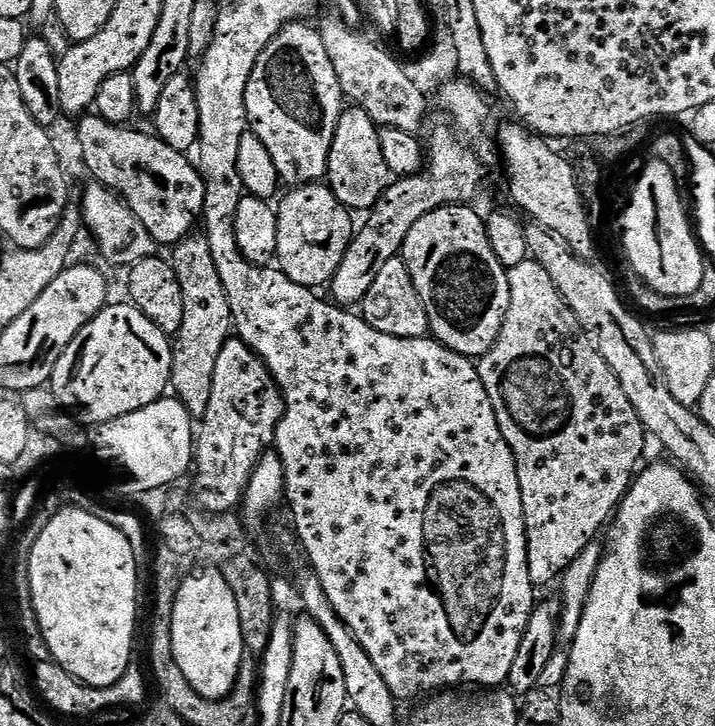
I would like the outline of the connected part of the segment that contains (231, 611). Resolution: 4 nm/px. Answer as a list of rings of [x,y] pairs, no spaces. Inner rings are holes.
[[[200,566],[197,572],[179,581],[173,606],[171,663],[204,700],[226,700],[236,688],[245,659],[242,622],[234,590],[219,567]]]

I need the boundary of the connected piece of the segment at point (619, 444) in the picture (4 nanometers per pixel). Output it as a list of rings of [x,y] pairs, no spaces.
[[[531,258],[518,262],[518,266],[508,269],[510,282],[510,306],[506,310],[506,318],[502,322],[502,330],[494,342],[494,346],[482,357],[479,357],[478,367],[482,386],[486,386],[486,394],[494,406],[494,414],[498,418],[498,426],[502,430],[502,438],[510,446],[516,456],[516,469],[518,470],[518,486],[522,490],[522,510],[524,511],[524,524],[528,527],[528,569],[533,585],[548,584],[551,580],[559,581],[571,563],[589,546],[592,539],[599,537],[606,525],[613,519],[614,513],[624,500],[624,495],[631,488],[634,477],[641,467],[640,459],[644,456],[644,440],[646,433],[644,423],[638,418],[630,398],[626,398],[622,390],[622,382],[610,370],[606,358],[602,358],[599,347],[594,343],[579,318],[570,310],[570,306],[562,298],[558,286],[554,286],[554,278],[546,274],[546,270],[537,260]]]

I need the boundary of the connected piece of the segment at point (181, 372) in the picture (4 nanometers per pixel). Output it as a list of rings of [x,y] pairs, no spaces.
[[[193,234],[181,240],[171,249],[170,263],[174,274],[178,274],[178,286],[182,286],[182,326],[174,337],[172,344],[172,383],[171,391],[175,399],[184,403],[186,410],[193,418],[203,418],[206,406],[210,406],[210,386],[214,386],[214,365],[218,363],[218,354],[222,346],[233,335],[230,302],[226,290],[222,290],[222,278],[218,278],[218,269],[214,258],[210,256],[210,242],[203,234]]]

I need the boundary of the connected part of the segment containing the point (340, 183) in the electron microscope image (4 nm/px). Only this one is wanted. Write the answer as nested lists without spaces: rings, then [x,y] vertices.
[[[355,106],[345,107],[338,118],[334,142],[330,146],[326,177],[328,187],[336,195],[338,202],[342,202],[349,210],[364,214],[378,203],[393,179],[392,171],[386,166],[386,158],[382,158],[378,125],[372,121],[370,114],[366,114],[366,110]]]

